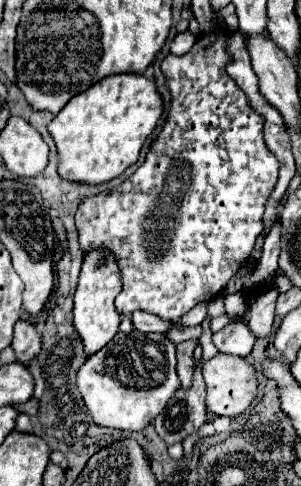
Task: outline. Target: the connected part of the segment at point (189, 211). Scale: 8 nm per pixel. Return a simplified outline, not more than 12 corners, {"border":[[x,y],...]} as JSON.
{"border":[[201,32],[161,70],[167,124],[89,196],[81,250],[117,256],[121,314],[225,290],[279,164]]}

